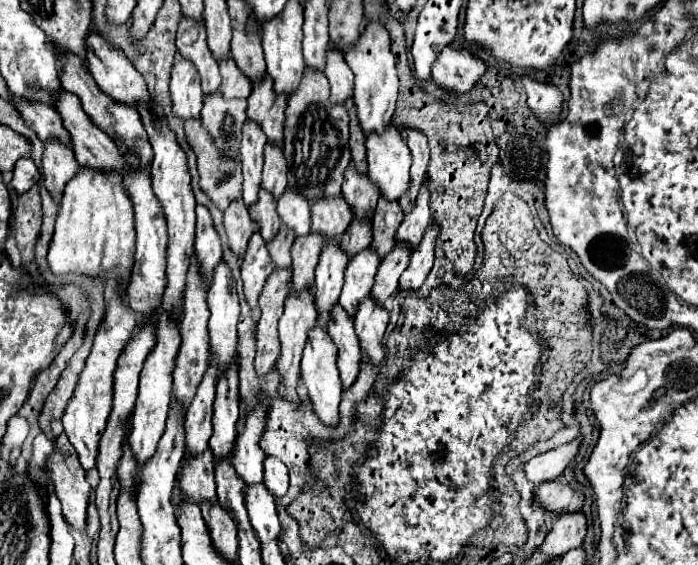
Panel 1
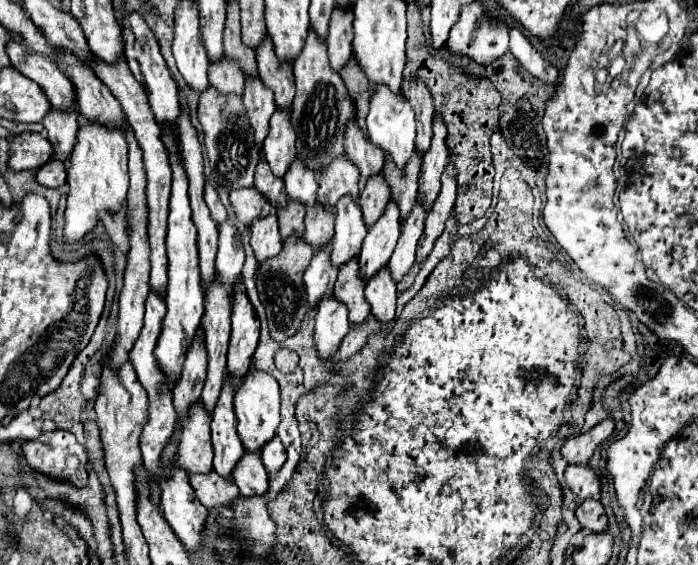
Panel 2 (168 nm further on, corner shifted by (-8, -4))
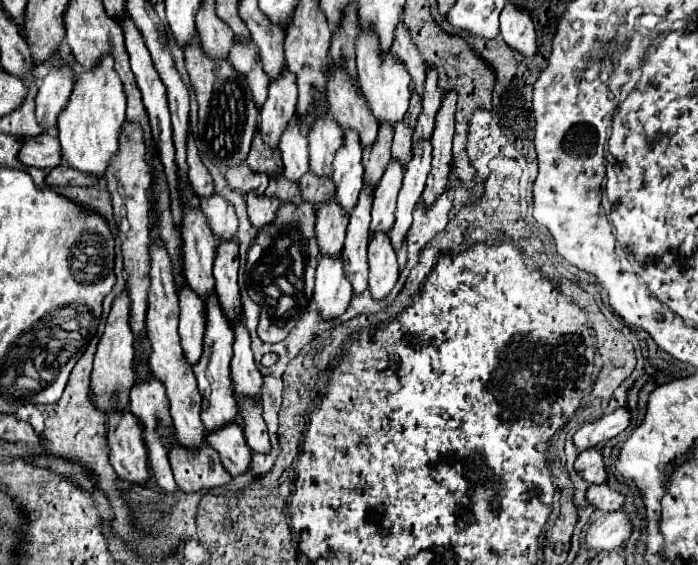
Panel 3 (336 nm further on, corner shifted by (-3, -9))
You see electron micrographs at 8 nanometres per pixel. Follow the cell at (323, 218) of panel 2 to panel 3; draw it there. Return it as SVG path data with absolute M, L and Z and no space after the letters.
M308 170L306 176L300 178L300 190L304 202L312 202L318 208L334 194L334 180L332 176L316 176L312 170Z

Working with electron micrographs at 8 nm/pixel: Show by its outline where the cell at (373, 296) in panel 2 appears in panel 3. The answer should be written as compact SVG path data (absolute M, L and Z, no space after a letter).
M384 232L372 234L368 244L368 262L370 262L370 292L372 298L382 300L390 294L398 280L398 262L390 242L390 236Z

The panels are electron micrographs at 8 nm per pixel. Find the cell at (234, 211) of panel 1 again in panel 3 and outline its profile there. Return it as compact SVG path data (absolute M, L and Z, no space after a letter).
M240 162L238 166L230 166L226 172L226 180L230 182L232 188L242 190L242 194L246 194L250 188L258 190L258 194L264 194L268 186L268 176L264 172L262 174L252 172L246 162Z

